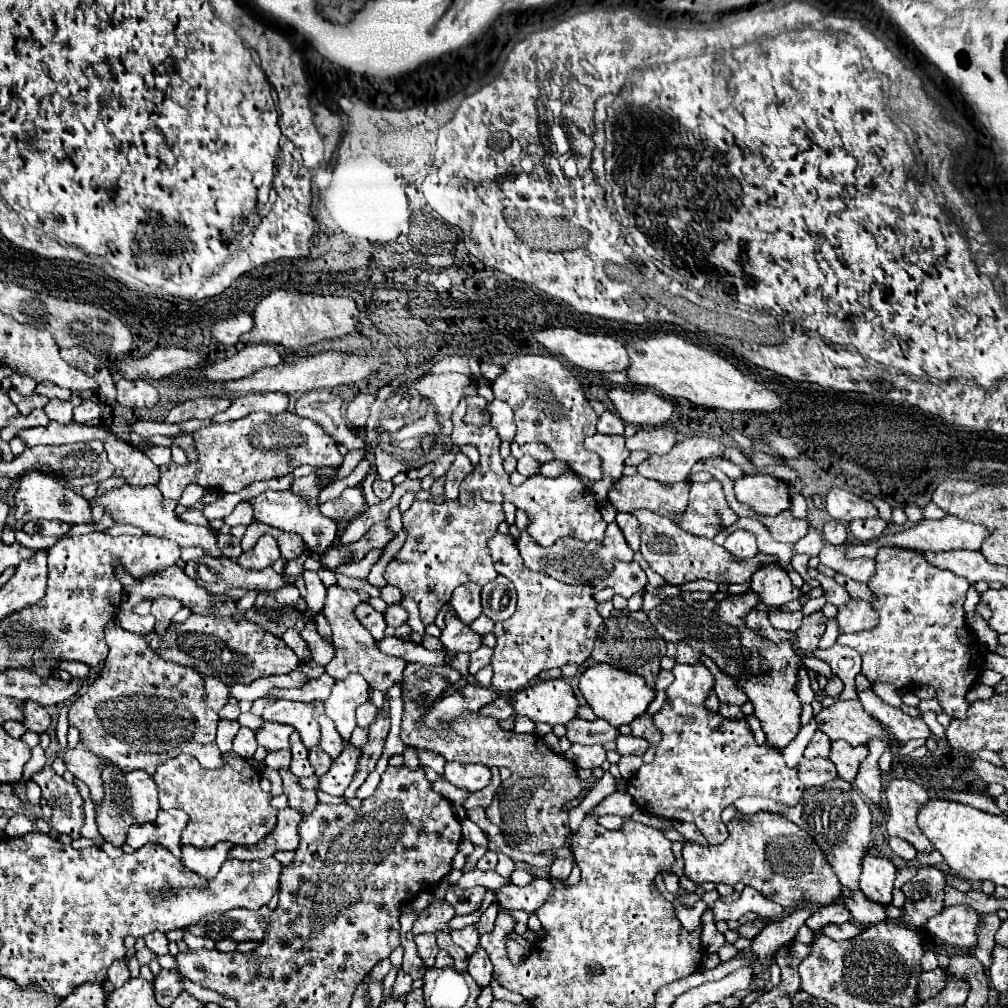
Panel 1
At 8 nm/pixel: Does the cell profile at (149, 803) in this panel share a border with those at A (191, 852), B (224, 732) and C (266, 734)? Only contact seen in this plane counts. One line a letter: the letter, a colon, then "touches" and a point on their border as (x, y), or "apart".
A: apart
B: apart
C: apart

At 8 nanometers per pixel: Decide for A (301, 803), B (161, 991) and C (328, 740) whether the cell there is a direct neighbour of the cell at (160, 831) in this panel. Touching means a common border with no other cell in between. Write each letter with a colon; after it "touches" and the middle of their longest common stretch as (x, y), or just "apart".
A: apart
B: apart
C: apart

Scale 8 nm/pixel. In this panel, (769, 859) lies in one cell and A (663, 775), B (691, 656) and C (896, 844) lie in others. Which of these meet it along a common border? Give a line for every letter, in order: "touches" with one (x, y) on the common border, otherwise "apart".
A: touches (725, 836)
B: apart
C: apart

